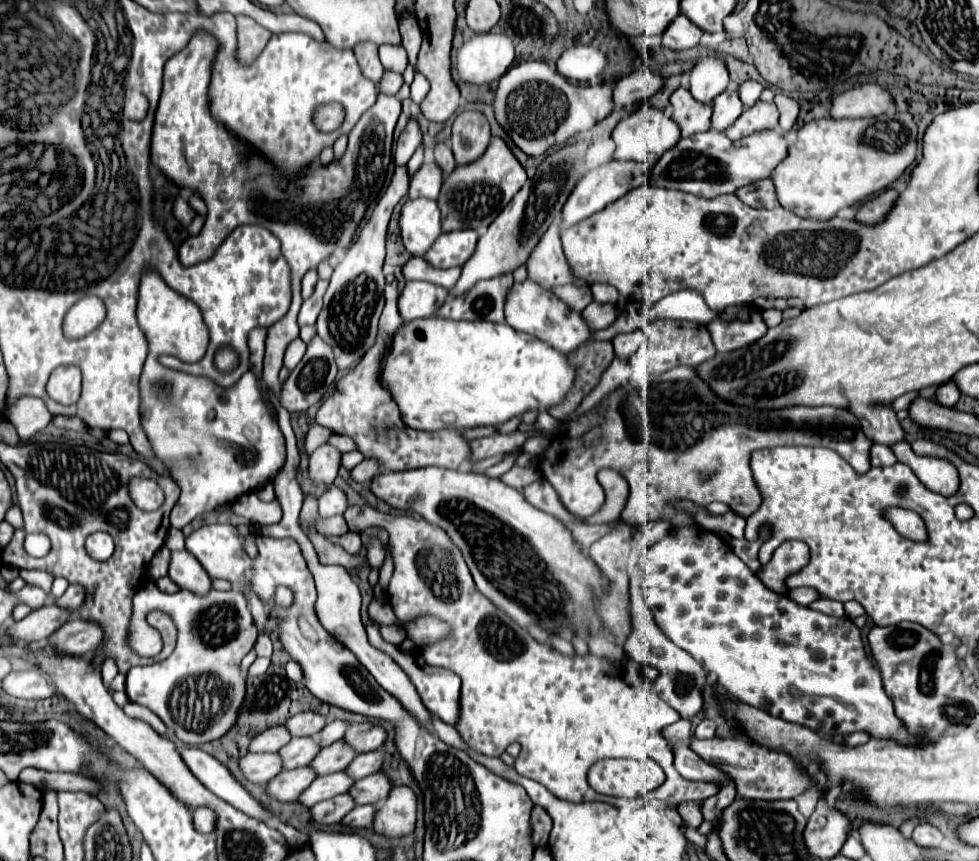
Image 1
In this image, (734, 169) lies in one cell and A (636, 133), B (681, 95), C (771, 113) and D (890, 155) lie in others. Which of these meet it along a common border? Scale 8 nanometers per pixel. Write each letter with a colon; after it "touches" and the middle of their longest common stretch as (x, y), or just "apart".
A: touches (668, 150)
B: touches (696, 133)
C: touches (748, 134)
D: touches (782, 160)

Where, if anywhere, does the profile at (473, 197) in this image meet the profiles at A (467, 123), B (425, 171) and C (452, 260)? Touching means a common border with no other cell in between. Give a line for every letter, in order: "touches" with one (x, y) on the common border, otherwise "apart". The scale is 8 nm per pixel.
A: touches (476, 158)
B: touches (440, 187)
C: touches (463, 228)

